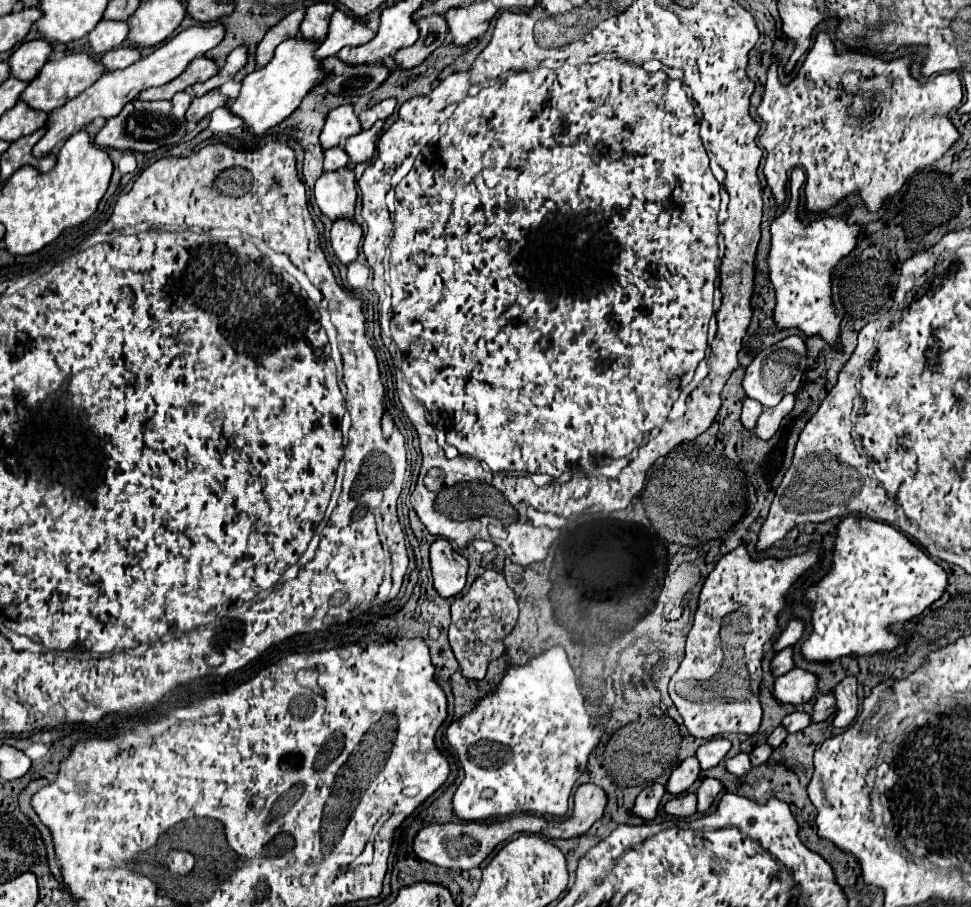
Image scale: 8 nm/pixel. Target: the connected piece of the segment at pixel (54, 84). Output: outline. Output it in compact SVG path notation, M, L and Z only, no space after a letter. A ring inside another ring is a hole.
M77 52L77 54L69 54L69 56L63 56L55 62L47 62L39 76L35 76L33 82L29 82L29 86L21 92L21 102L25 102L27 106L35 108L35 110L41 110L41 112L51 112L53 108L65 104L67 100L79 96L85 88L89 88L93 82L99 80L99 76L103 74L103 68L101 64L91 58L89 54L85 52Z

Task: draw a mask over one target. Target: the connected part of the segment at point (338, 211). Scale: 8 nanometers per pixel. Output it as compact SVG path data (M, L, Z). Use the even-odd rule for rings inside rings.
M351 168L321 174L319 180L315 182L313 194L319 210L329 220L353 218L357 190L355 190L355 174Z

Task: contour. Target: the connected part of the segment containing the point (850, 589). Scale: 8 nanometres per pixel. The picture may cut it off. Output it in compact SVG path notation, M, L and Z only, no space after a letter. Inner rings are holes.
M845 518L837 526L835 556L829 574L813 588L807 590L805 602L813 604L813 634L803 642L801 654L805 660L835 660L841 656L865 656L873 652L889 652L899 638L889 634L889 624L895 620L911 620L919 616L929 604L941 598L947 584L945 570L935 564L917 544L913 544L903 532L887 522Z

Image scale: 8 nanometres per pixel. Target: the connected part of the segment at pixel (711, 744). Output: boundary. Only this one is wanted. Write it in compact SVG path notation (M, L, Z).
M715 738L715 740L709 740L705 742L699 750L697 750L697 758L701 762L701 768L707 770L707 768L713 768L717 766L719 762L723 762L725 754L731 750L731 742L725 740L725 738Z

